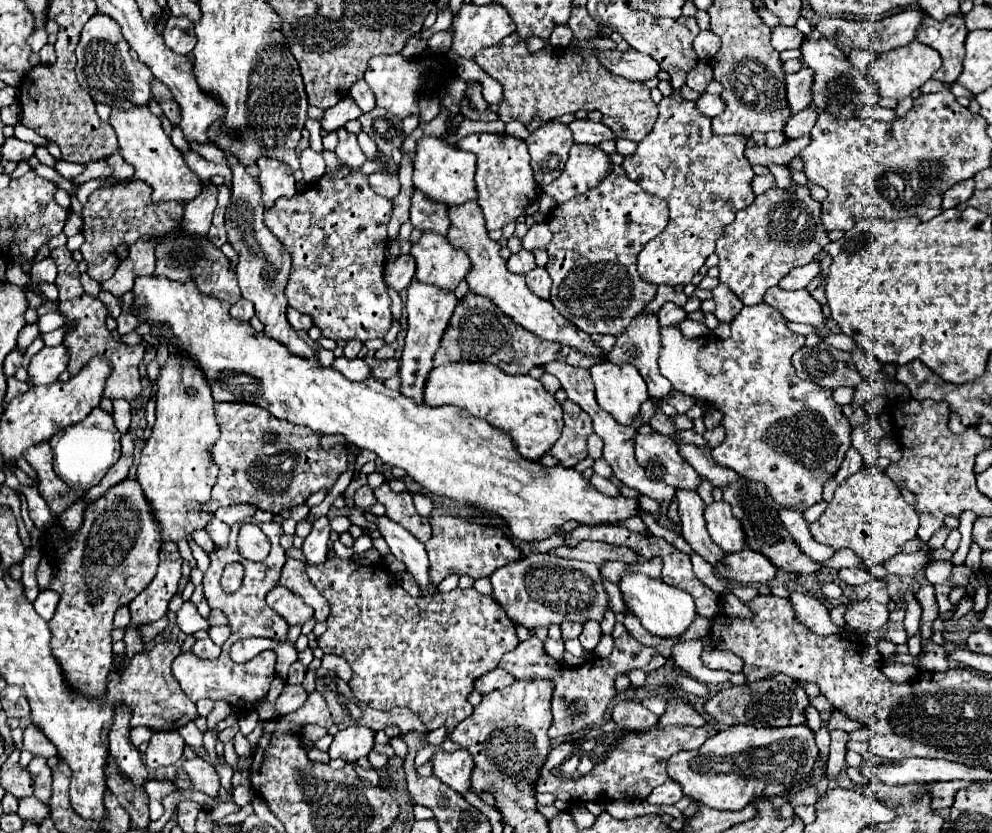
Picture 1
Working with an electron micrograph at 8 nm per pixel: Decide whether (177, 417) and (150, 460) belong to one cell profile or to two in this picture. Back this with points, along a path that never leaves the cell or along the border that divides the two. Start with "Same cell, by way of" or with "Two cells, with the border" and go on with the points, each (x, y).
Same cell, by way of (174, 442)

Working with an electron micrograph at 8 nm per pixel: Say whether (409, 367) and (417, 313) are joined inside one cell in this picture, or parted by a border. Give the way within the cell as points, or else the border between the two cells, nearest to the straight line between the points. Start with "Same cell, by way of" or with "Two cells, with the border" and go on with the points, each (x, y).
Same cell, by way of (408, 364)

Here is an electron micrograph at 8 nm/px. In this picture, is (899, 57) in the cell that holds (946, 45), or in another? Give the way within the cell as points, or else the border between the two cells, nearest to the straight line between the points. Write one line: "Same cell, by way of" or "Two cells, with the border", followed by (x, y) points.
Two cells, with the border (916, 40), (920, 44), (925, 44), (927, 47), (937, 50), (942, 57), (943, 64), (933, 75), (933, 78)

